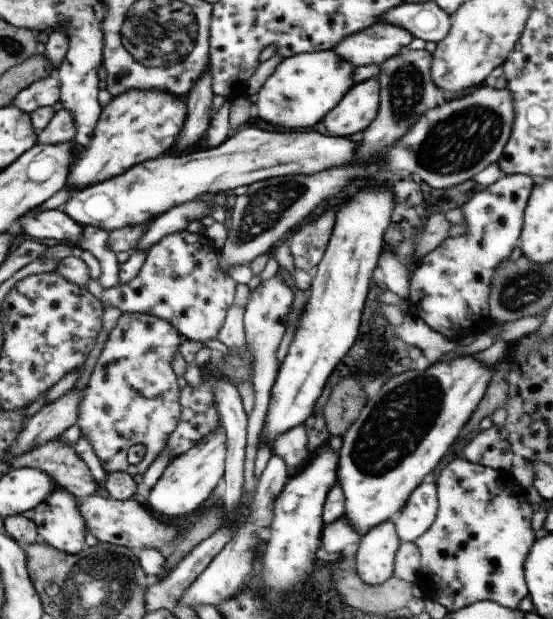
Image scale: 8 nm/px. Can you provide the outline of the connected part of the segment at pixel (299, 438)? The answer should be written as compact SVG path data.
M304 424L296 425L288 429L284 435L280 435L276 441L272 441L272 455L282 457L290 469L298 471L311 457L307 441L308 436Z

